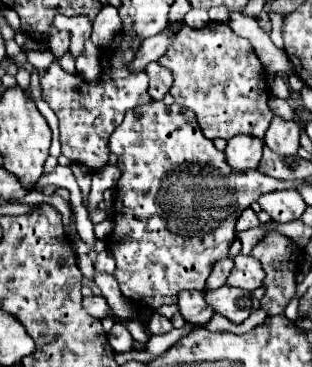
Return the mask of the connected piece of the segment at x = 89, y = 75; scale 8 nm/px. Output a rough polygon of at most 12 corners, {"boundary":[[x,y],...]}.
{"boundary":[[86,39],[76,59],[76,71],[84,79],[98,79],[100,49]]}

